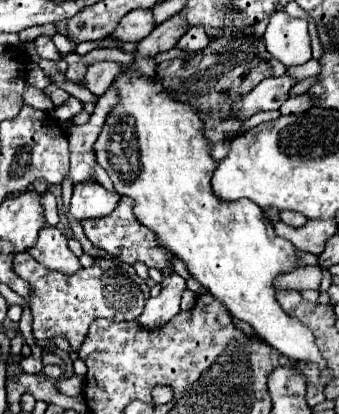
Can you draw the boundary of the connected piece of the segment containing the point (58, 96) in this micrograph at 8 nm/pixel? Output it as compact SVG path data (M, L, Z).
M48 84L46 88L44 88L44 92L52 98L52 102L56 104L56 106L60 106L60 104L64 104L68 98L70 98L70 94L64 90L64 88L60 88L58 84Z

